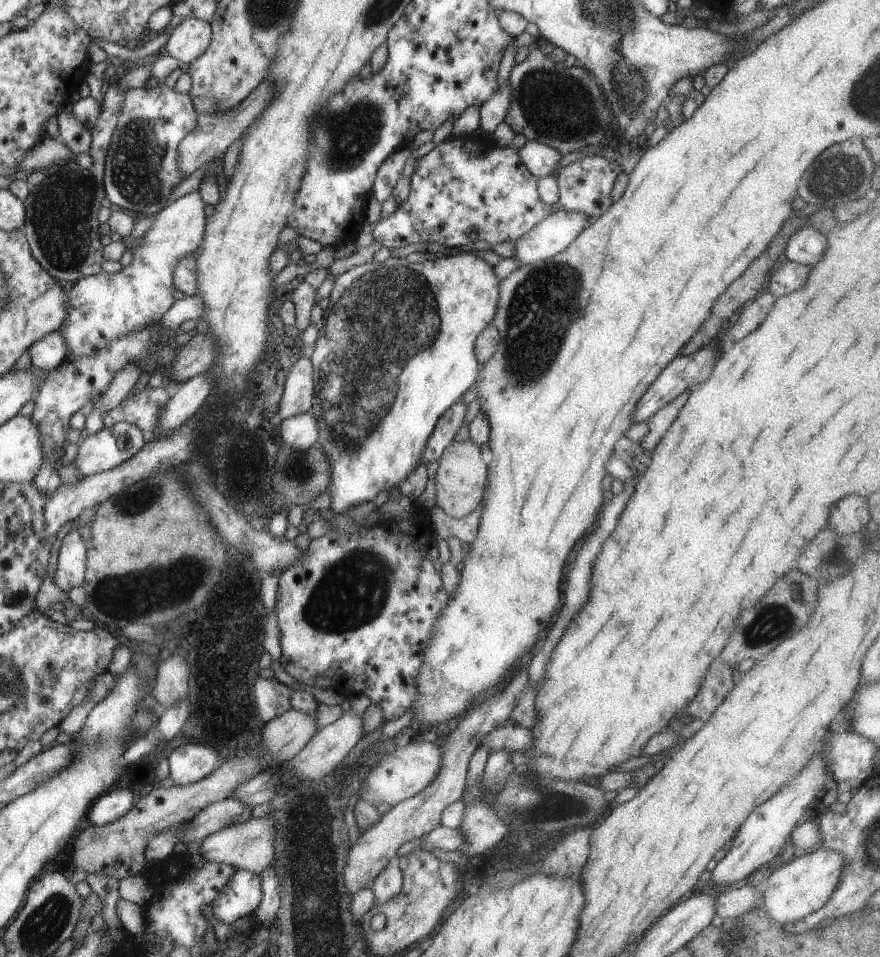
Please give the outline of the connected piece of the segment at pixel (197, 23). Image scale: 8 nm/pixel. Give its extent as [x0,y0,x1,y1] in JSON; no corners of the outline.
[162,19,212,63]

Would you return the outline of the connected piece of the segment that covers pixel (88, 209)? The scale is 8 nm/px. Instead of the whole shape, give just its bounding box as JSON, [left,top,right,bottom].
[21,83,126,283]

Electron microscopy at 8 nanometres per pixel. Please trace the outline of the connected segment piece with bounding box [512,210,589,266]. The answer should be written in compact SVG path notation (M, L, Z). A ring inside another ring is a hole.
M558 210L549 213L515 241L512 257L521 266L555 256L587 226L587 217L579 211Z

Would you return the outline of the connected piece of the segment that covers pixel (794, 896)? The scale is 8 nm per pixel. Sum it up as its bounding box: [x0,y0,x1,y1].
[760,846,844,925]

